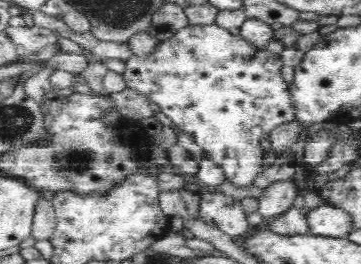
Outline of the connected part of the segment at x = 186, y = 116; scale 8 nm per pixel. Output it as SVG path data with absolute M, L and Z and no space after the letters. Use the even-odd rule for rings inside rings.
M216 23L212 24L188 24L179 28L169 36L166 40L159 41L156 48L148 54L132 54L123 64L119 65L120 71L124 77L125 85L135 90L138 94L145 94L152 102L159 105L161 112L164 112L176 124L176 128L180 131L185 131L191 134L196 143L202 147L203 151L209 154L215 162L218 162L225 171L226 177L230 178L235 184L239 186L250 186L254 182L254 178L262 172L262 158L263 151L261 148L261 139L266 139L268 133L277 126L282 124L292 124L298 121L296 112L296 103L294 103L293 92L290 91L290 83L286 82L282 77L282 68L284 68L284 61L276 52L270 52L268 49L256 48L248 39L241 34L234 35Z

